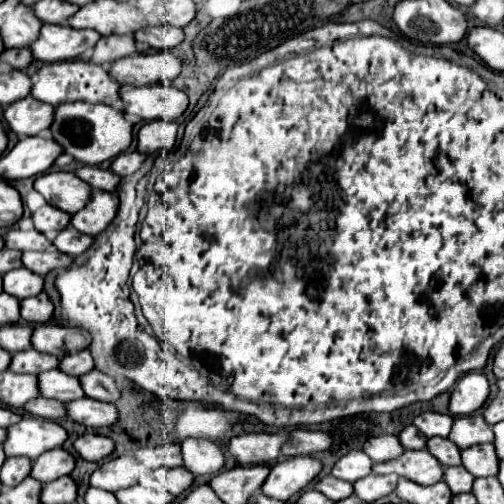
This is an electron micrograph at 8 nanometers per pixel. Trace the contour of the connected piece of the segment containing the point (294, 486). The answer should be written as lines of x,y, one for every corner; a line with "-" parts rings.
289,457
271,469
261,491
267,497
287,501
307,487
321,473
321,469
323,463
315,457

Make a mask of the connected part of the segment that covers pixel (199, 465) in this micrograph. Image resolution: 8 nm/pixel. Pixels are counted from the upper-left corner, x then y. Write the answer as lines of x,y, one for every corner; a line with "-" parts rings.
185,439
183,447
183,461
185,467
193,475
217,475
225,467
225,455
215,443

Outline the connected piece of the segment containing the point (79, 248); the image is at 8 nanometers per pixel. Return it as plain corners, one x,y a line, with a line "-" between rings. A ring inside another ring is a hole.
69,225
67,229
63,229
63,231
55,237
53,245
55,245
61,253
65,253
65,255
79,257
79,255
83,255
83,253
93,245
93,237
91,237
91,235
85,235
85,233
79,233
75,227

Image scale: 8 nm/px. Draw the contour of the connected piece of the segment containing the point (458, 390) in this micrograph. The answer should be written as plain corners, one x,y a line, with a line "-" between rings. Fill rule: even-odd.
467,373
461,377
451,393
449,409
453,415
471,415
489,399
489,381
483,373

